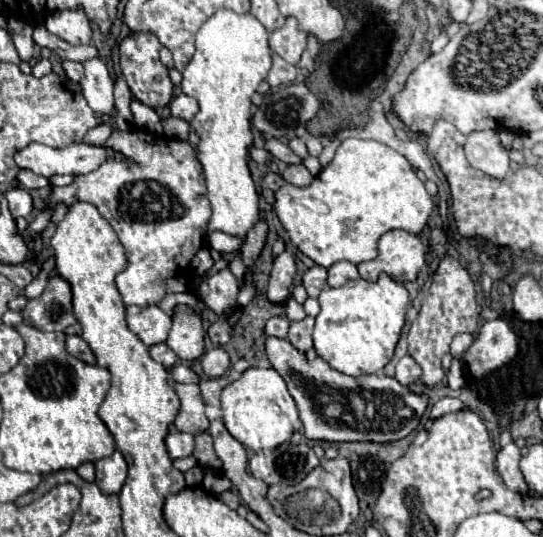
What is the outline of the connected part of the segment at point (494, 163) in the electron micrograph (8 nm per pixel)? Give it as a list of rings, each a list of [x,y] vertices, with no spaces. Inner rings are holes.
[[[487,129],[469,133],[465,143],[465,155],[475,169],[483,171],[489,177],[503,179],[511,171],[509,153],[501,145],[497,131]]]

